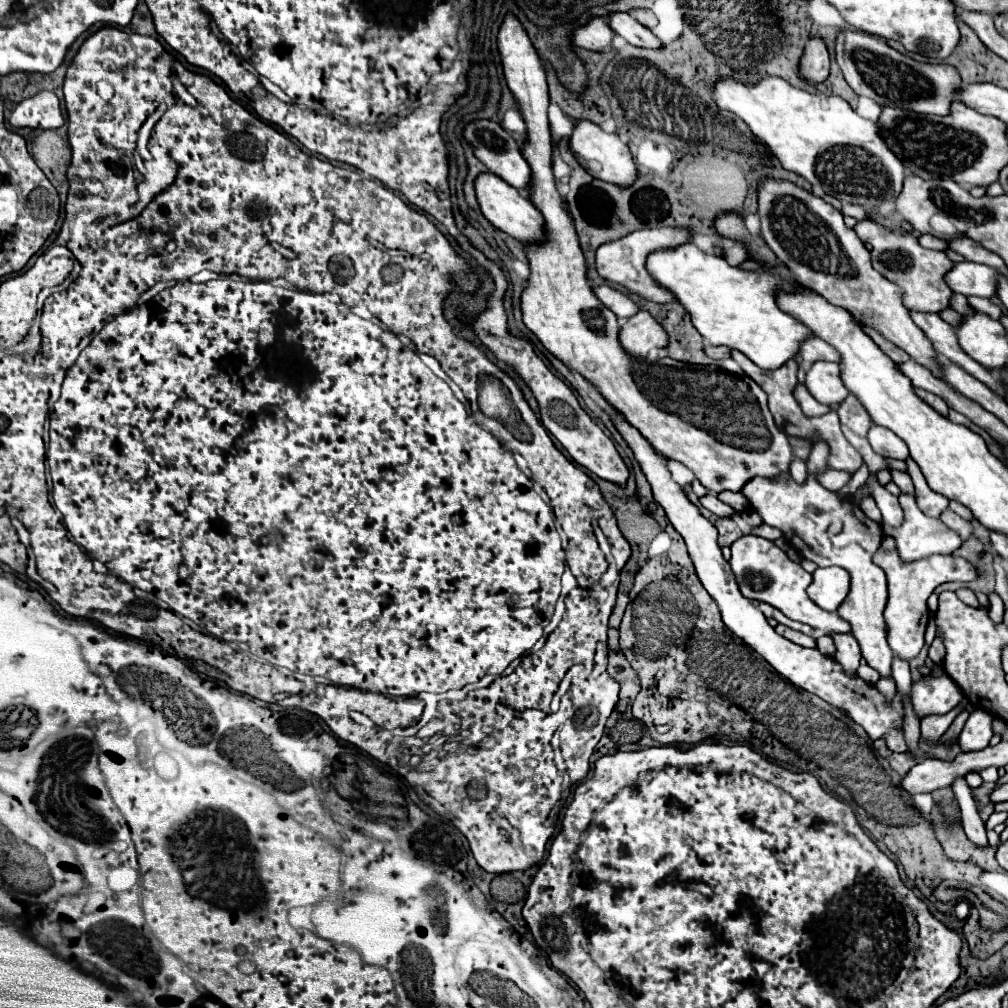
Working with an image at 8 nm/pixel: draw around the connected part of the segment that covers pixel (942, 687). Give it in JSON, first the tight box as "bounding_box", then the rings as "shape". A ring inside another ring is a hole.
{"bounding_box":[912,674,962,718],"shape":[[[942,674],[940,678],[928,678],[912,684],[912,704],[920,718],[926,714],[950,712],[960,700],[962,690],[946,674]]]}

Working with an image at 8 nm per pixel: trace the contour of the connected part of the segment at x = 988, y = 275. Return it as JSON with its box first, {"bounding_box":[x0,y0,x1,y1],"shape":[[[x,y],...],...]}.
{"bounding_box":[944,262,996,298],"shape":[[[956,262],[944,276],[946,284],[952,292],[960,292],[964,296],[982,296],[990,298],[996,294],[996,272],[986,264],[976,262]]]}

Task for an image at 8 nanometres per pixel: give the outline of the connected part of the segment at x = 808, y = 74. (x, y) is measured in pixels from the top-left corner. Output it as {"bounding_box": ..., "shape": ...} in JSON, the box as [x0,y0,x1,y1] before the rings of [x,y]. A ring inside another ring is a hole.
{"bounding_box":[798,38,830,84],"shape":[[[810,38],[798,64],[800,78],[808,84],[820,84],[828,78],[828,70],[830,70],[830,54],[822,38]]]}

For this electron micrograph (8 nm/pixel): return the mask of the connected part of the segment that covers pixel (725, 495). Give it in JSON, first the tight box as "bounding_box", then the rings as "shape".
{"bounding_box":[718,492,748,512],"shape":[[[722,492],[722,494],[718,494],[718,498],[724,502],[724,504],[728,504],[728,506],[732,506],[736,512],[744,512],[746,508],[748,508],[748,502],[746,502],[746,498],[740,494],[740,492]]]}

